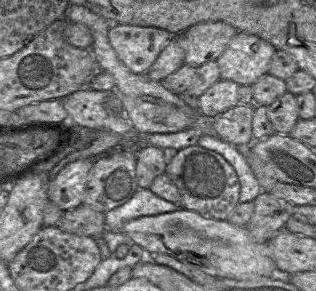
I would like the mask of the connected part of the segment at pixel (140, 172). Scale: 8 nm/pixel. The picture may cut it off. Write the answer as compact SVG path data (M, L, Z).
M147 145L136 149L131 148L136 157L135 176L139 188L149 188L153 180L164 174L167 159L164 151L156 146Z

